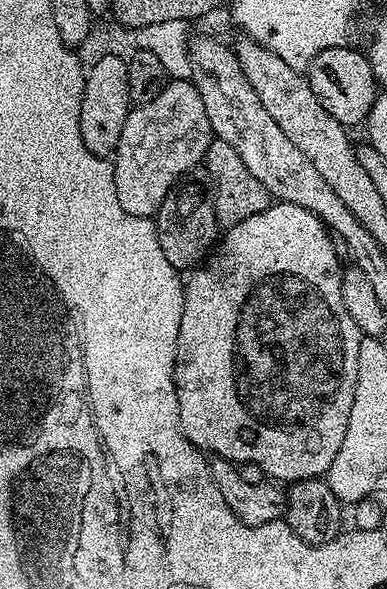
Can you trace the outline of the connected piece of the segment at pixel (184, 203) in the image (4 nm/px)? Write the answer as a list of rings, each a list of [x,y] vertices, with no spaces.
[[[185,177],[172,187],[154,216],[158,245],[162,253],[166,253],[166,261],[170,261],[170,265],[178,269],[195,268],[213,250],[218,239],[216,206],[212,203],[213,192],[206,186],[203,178],[192,178]]]

